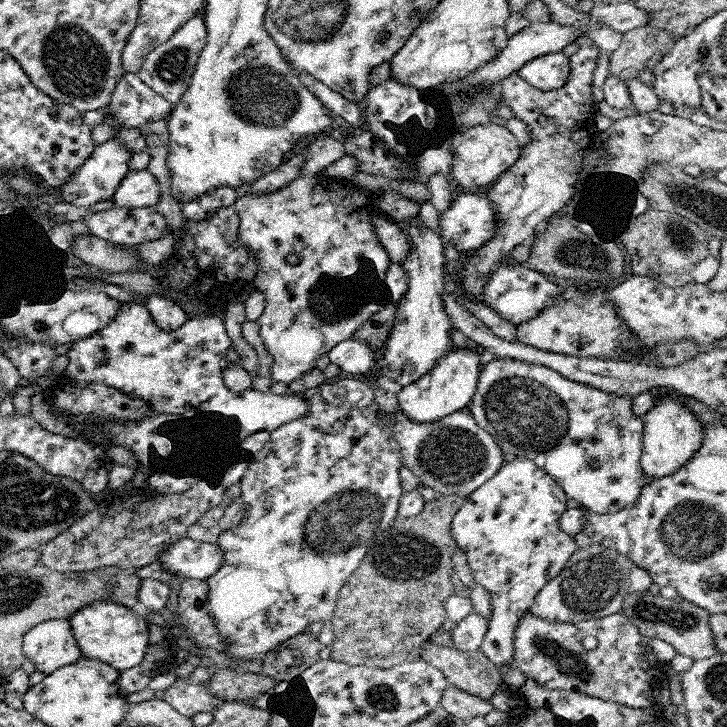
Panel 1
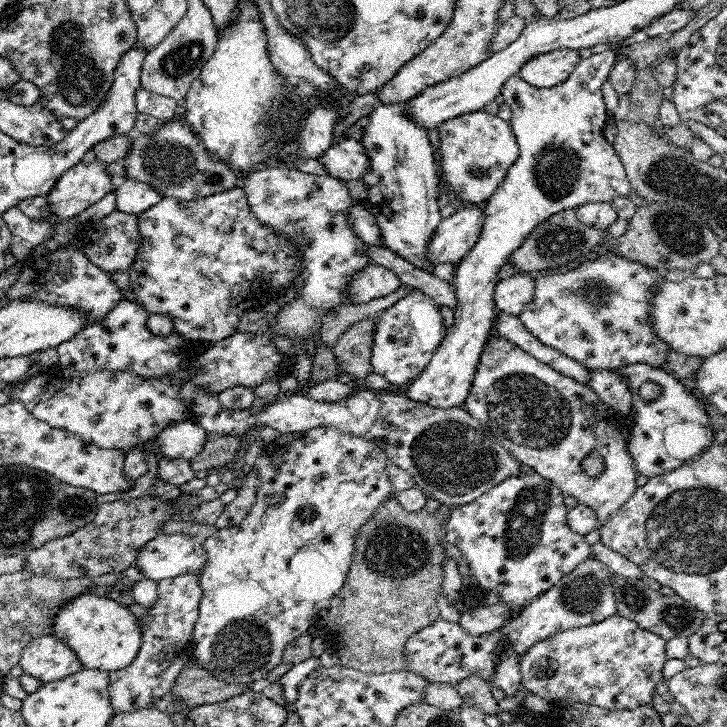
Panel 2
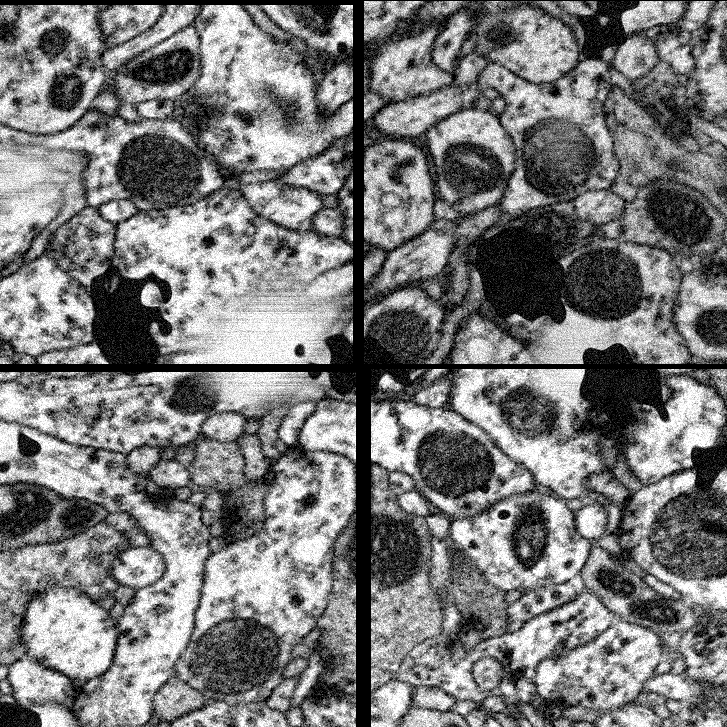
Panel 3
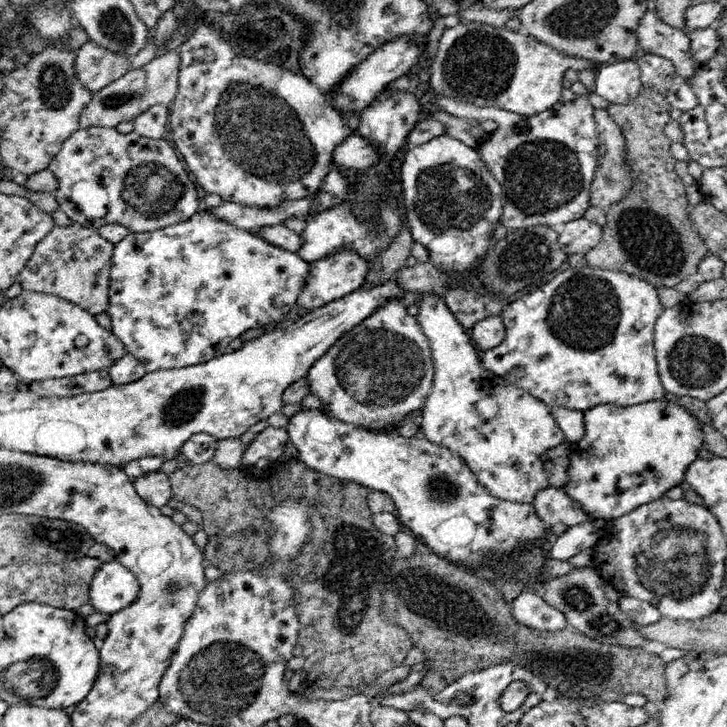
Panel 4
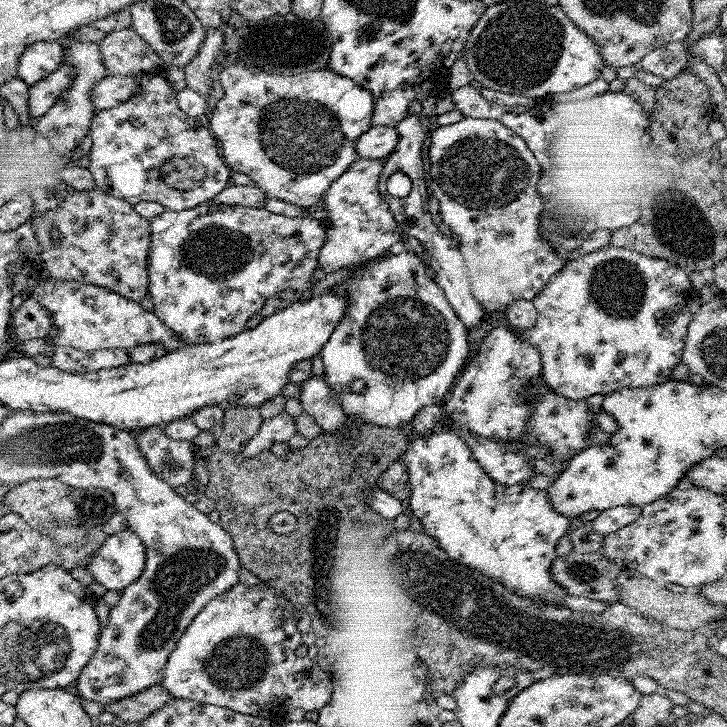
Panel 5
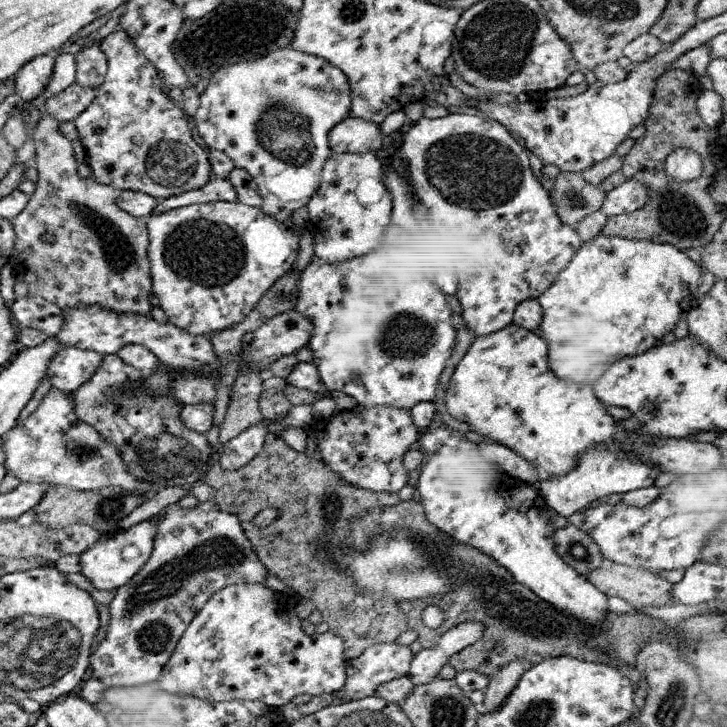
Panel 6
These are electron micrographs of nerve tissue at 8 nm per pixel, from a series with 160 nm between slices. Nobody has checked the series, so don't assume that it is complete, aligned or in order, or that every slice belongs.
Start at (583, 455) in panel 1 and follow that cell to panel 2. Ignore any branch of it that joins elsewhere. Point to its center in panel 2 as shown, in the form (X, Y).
(546, 421)

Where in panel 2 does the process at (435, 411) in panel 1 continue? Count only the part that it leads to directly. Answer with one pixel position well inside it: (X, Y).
(563, 161)

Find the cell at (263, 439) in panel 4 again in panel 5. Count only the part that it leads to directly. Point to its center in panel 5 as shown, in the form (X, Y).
(282, 429)

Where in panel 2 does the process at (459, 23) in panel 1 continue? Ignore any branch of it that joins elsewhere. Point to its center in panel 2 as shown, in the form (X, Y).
(464, 44)

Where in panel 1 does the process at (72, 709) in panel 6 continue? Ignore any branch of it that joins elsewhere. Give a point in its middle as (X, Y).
(49, 646)

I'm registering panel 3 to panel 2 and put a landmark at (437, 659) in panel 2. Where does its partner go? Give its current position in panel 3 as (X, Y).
(446, 666)

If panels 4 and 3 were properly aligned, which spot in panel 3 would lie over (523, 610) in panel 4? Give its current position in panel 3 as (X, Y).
(546, 585)

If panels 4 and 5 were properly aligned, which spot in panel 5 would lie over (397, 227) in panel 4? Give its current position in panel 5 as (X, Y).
(427, 199)

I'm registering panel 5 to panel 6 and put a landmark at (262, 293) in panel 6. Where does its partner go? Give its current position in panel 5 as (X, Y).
(267, 291)

